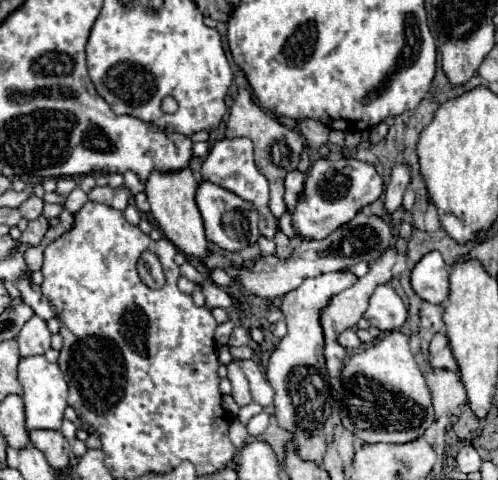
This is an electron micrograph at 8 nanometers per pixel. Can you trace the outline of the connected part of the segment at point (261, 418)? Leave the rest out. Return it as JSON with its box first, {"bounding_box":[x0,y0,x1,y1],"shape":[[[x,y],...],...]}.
{"bounding_box":[248,410,268,436],"shape":[[[262,410],[260,414],[256,414],[250,422],[248,422],[248,434],[252,434],[252,436],[260,436],[264,430],[266,430],[266,426],[268,426],[268,414]]]}

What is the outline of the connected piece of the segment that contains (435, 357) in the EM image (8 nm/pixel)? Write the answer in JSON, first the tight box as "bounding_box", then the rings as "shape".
{"bounding_box":[430,334,458,370],"shape":[[[436,334],[430,342],[430,364],[432,368],[448,368],[448,370],[458,370],[458,364],[454,360],[454,354],[448,346],[446,334]]]}

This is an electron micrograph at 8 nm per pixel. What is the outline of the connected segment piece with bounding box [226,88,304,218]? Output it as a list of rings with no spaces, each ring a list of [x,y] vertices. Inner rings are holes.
[[[240,88],[236,98],[234,98],[234,104],[230,108],[230,118],[226,122],[226,138],[238,138],[238,136],[244,136],[244,138],[250,138],[254,142],[254,154],[256,154],[256,164],[258,164],[258,170],[262,172],[262,176],[268,180],[270,184],[270,210],[272,214],[278,218],[286,212],[286,204],[282,200],[284,196],[284,178],[288,172],[296,170],[298,168],[298,162],[300,162],[300,154],[304,150],[304,138],[300,132],[280,124],[276,118],[268,116],[256,102],[254,98],[250,96],[248,90]]]

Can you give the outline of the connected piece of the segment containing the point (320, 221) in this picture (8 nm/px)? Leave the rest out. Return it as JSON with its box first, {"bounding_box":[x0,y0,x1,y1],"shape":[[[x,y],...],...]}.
{"bounding_box":[292,158,382,240],"shape":[[[328,158],[314,162],[306,176],[300,200],[292,212],[292,226],[296,236],[304,240],[324,240],[330,236],[330,232],[338,230],[342,224],[348,224],[364,206],[378,200],[382,190],[382,178],[372,164],[360,160],[354,160],[354,164],[346,160],[332,162]]]}

